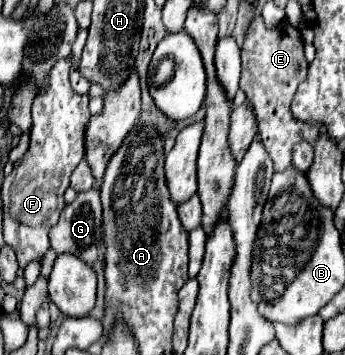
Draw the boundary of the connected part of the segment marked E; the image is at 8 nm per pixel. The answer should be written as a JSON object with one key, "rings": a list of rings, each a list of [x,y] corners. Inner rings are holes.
{"rings":[[[256,16],[246,28],[242,44],[242,80],[240,88],[246,92],[248,102],[254,106],[258,118],[260,138],[274,160],[276,172],[292,168],[292,150],[300,142],[314,142],[320,138],[322,124],[300,122],[290,114],[290,102],[296,88],[304,82],[308,74],[308,60],[304,56],[304,42],[300,32],[290,24],[278,24],[268,30],[262,16]]]}

